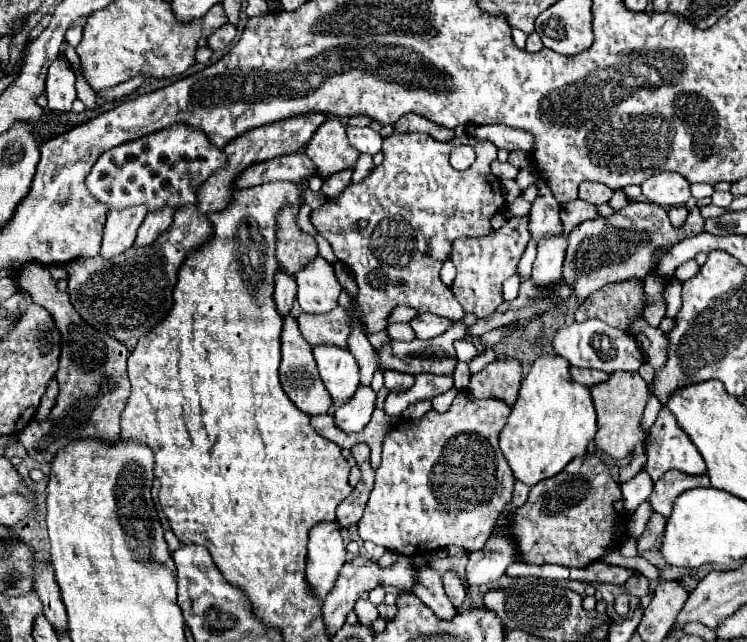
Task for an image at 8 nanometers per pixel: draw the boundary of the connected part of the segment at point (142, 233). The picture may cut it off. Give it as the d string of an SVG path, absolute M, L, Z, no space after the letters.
M164 208L162 212L146 214L142 226L138 228L138 236L136 236L134 246L152 244L172 224L172 218L174 218L174 208Z

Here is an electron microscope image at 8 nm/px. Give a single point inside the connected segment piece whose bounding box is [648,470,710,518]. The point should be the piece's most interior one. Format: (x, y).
(666, 490)

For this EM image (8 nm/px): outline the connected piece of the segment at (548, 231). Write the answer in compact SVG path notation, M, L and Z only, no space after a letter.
M538 178L538 188L540 196L532 202L532 212L530 212L530 236L538 244L548 236L558 236L562 234L564 226L560 220L560 204L554 200L550 188L546 188L546 182Z

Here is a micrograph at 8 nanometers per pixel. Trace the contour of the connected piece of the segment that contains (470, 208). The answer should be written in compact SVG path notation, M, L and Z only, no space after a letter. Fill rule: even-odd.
M394 132L384 140L382 152L384 162L376 166L368 178L364 178L358 184L350 184L338 200L326 200L320 210L312 210L310 214L310 220L316 226L316 230L330 242L336 258L354 272L358 284L358 296L352 306L348 308L338 306L326 316L310 316L310 314L298 316L300 332L312 348L320 344L348 348L352 324L358 324L366 336L386 330L386 318L400 304L406 304L420 314L422 312L446 314L452 320L460 320L464 316L464 310L454 298L452 290L440 280L438 274L440 266L450 256L454 238L484 236L486 232L492 232L490 216L500 212L504 206L504 194L500 182L490 172L490 164L492 160L496 160L496 146L486 140L482 142L472 136L462 136L450 142L438 142L422 132L406 132L406 134ZM462 144L474 148L476 162L466 170L456 170L450 164L450 152ZM358 220L366 220L364 230L356 228Z

